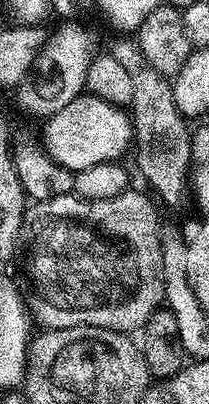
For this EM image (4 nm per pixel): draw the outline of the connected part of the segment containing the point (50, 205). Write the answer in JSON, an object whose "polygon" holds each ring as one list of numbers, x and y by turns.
{"polygon":[[129,188,106,200,88,200,73,192,54,196,54,200,32,202,25,209,22,242,28,245,28,255,24,258,24,270,32,285,32,291,26,294,26,305,41,327,57,330,97,326,121,332,139,331,165,305,162,223,156,211,157,203,144,194]]}

